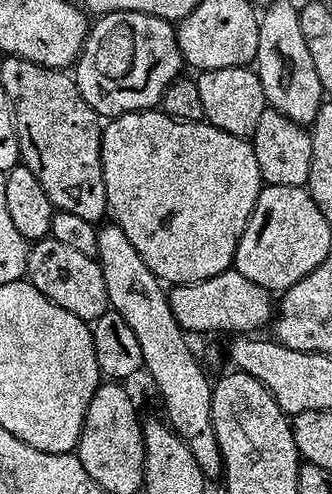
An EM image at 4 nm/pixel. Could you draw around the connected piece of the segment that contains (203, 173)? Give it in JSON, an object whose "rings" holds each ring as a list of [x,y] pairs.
{"rings":[[[160,110],[128,112],[122,116],[112,117],[102,127],[101,169],[112,219],[121,227],[123,234],[127,234],[127,238],[131,238],[131,246],[135,246],[135,250],[139,250],[139,258],[143,258],[143,262],[147,262],[147,266],[157,275],[158,280],[169,286],[190,284],[207,278],[215,278],[226,272],[228,268],[234,267],[241,235],[247,226],[249,215],[255,210],[255,202],[263,187],[263,181],[259,174],[259,162],[255,162],[255,150],[246,137],[232,136],[208,122],[176,120],[175,117]]]}

